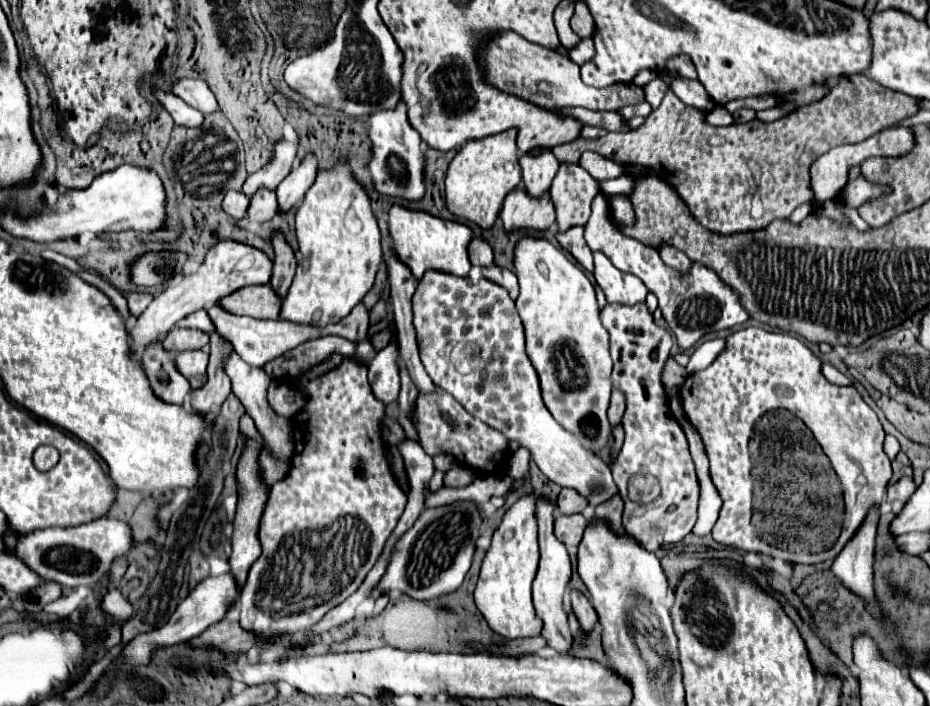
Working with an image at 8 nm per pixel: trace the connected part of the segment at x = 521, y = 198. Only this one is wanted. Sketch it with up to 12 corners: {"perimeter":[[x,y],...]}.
{"perimeter":[[514,190],[500,212],[504,232],[554,224],[548,192]]}

